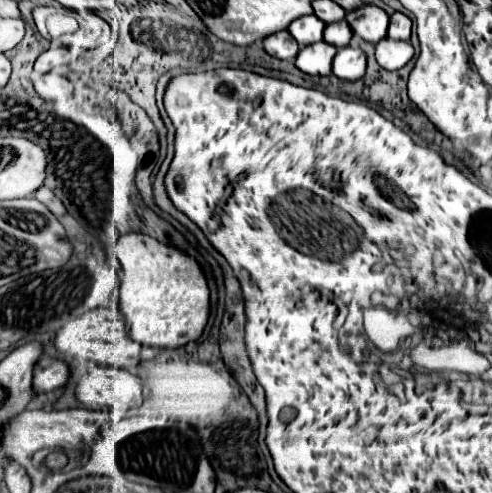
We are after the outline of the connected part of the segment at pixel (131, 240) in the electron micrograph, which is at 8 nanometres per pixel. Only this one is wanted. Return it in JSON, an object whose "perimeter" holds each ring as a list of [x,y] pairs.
{"perimeter":[[[139,233],[121,235],[113,251],[123,267],[119,287],[119,309],[125,317],[129,339],[145,347],[159,347],[159,349],[177,349],[187,345],[189,341],[195,341],[203,333],[203,327],[209,317],[209,287],[205,283],[199,265],[185,253]]]}

